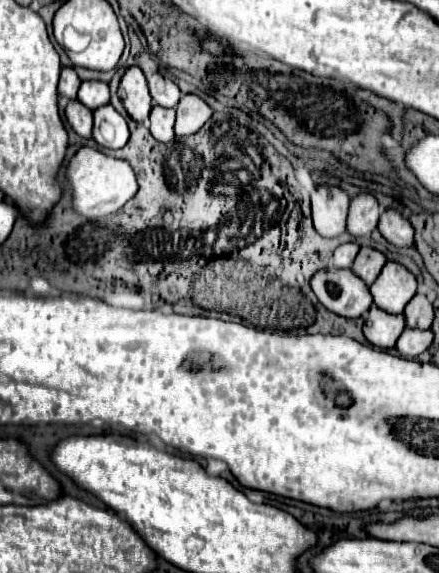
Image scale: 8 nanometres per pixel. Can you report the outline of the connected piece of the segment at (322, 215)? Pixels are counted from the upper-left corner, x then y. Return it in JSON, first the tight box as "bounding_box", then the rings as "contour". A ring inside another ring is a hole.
{"bounding_box":[311,185,349,237],"contour":[[[317,185],[311,191],[311,209],[315,229],[323,237],[337,237],[345,231],[349,195],[333,185]]]}

